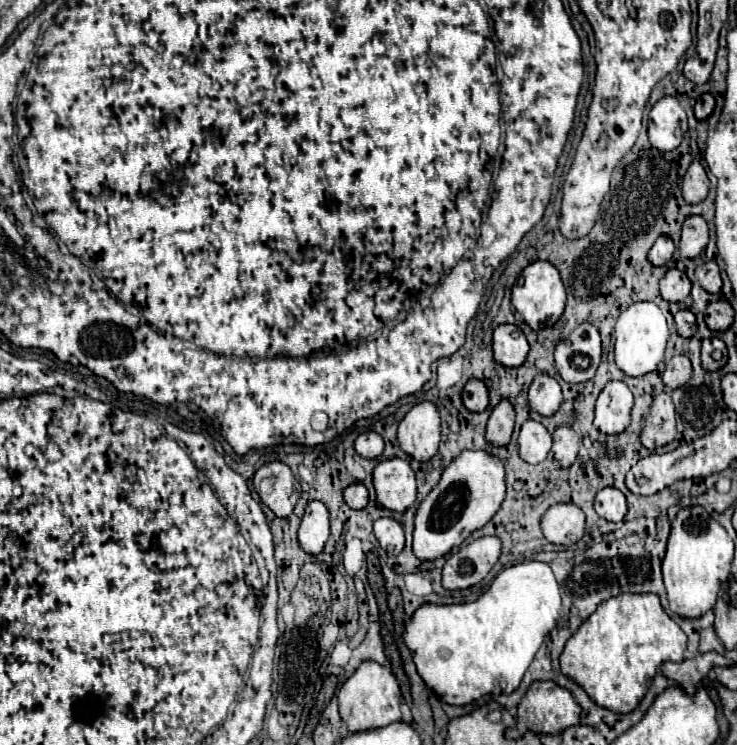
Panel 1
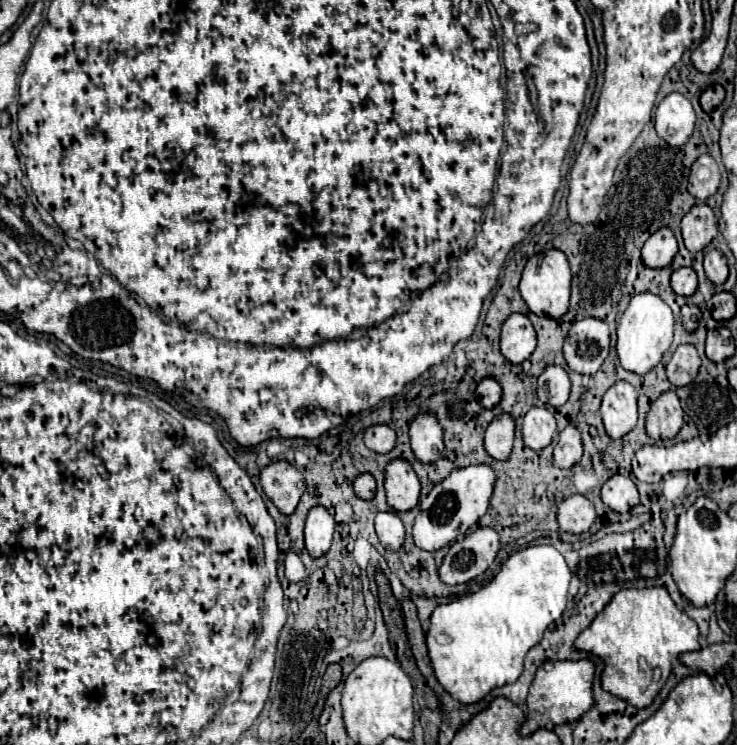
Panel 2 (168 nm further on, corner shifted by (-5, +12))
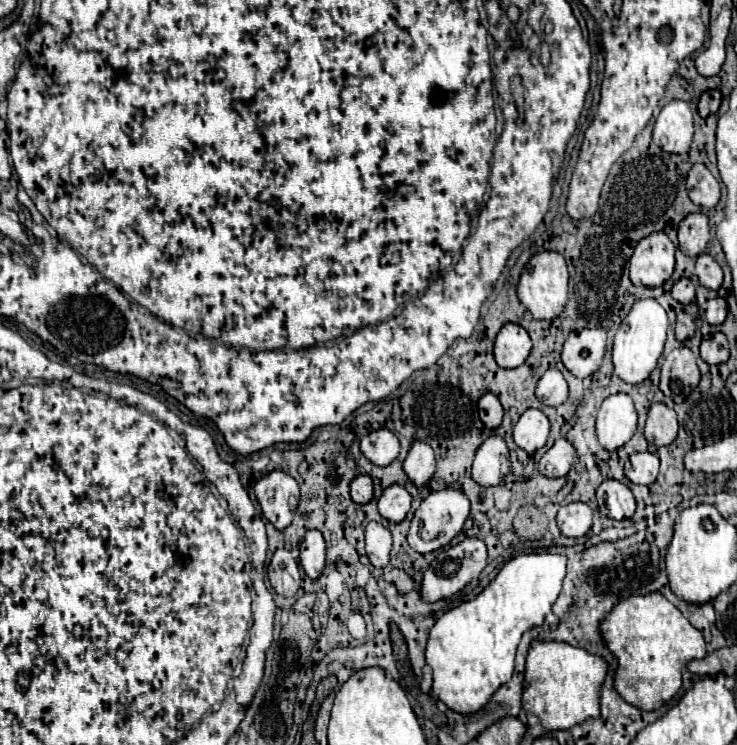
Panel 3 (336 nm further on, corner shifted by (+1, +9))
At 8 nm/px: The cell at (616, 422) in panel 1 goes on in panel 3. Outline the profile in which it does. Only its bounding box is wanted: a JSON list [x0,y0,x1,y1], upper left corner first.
[596,393,636,451]

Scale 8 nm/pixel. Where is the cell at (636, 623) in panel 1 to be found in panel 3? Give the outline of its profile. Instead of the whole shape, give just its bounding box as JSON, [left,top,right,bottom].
[602,593,706,711]

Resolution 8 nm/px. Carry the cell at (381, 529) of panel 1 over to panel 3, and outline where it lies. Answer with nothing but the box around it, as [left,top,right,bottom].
[366,521,392,567]

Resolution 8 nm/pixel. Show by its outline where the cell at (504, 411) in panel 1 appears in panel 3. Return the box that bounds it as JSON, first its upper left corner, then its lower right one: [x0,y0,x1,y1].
[472,435,510,487]

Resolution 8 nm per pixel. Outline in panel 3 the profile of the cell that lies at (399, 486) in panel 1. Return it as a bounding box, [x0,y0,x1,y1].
[378,483,412,523]

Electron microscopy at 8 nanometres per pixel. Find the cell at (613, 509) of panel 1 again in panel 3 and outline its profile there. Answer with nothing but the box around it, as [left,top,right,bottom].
[596,479,634,519]

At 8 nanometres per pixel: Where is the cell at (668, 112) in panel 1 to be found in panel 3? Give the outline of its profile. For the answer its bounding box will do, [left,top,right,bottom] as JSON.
[652,101,692,153]

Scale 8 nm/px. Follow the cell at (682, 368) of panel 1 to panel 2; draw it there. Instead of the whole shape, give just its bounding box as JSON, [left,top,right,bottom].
[666,344,700,386]

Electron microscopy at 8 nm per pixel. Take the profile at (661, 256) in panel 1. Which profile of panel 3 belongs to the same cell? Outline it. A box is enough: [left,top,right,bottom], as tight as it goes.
[630,233,674,287]

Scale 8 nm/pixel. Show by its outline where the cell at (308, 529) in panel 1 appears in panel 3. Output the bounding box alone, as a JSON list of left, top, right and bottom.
[300,529,326,579]

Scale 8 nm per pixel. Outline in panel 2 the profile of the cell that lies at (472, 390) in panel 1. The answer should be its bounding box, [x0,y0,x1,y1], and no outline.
[476,378,502,408]

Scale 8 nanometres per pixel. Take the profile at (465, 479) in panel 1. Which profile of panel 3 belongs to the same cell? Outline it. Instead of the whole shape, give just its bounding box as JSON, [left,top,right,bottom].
[408,489,470,553]

